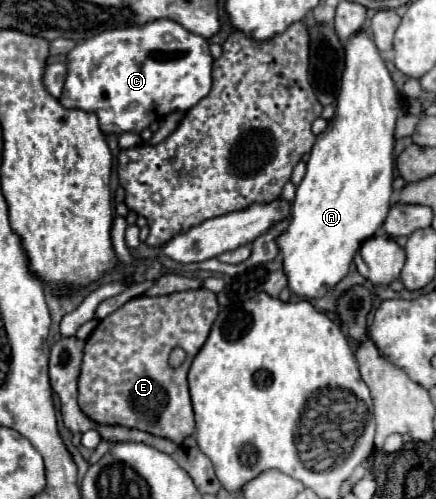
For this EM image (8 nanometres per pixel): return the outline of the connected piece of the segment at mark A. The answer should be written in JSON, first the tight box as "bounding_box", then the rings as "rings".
{"bounding_box":[275,31,399,299],"rings":[[[367,31],[355,33],[345,47],[345,71],[341,79],[341,91],[337,97],[335,117],[329,127],[317,137],[311,157],[307,161],[305,177],[297,185],[295,199],[291,203],[289,227],[275,241],[283,257],[283,271],[287,287],[297,297],[319,299],[331,287],[335,287],[349,271],[349,265],[359,251],[361,243],[371,239],[383,225],[391,209],[391,181],[393,181],[393,129],[397,119],[399,97],[393,79],[379,55],[371,35]]]}

